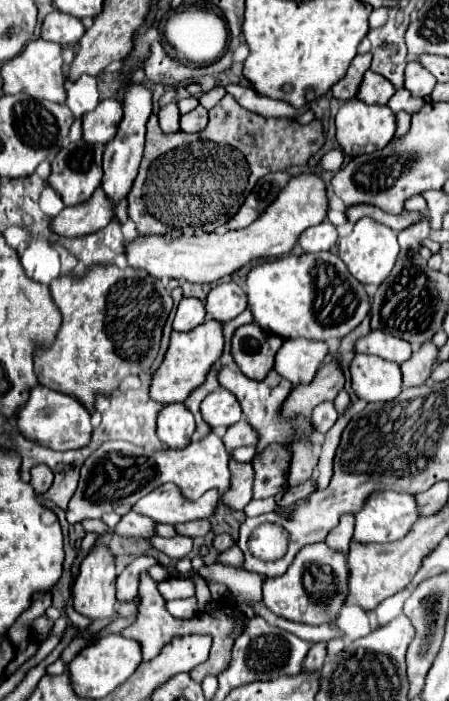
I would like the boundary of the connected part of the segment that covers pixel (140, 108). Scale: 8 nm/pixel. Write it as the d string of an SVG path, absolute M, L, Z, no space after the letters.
M133 84L127 94L125 94L125 102L123 102L123 120L119 124L117 136L107 144L105 154L103 154L103 182L101 188L107 194L107 198L111 200L113 208L127 198L127 194L131 192L131 186L135 182L139 164L141 164L141 156L143 156L143 144L145 144L145 124L147 118L151 114L151 92L147 88L143 88L141 84Z

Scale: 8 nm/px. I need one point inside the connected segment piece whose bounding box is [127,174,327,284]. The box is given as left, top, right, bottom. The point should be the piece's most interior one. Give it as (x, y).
(205, 258)

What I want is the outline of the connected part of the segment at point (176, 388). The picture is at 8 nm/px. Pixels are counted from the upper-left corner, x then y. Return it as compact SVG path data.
M207 320L197 328L193 328L191 332L173 332L165 360L153 374L151 398L163 404L175 404L175 402L183 404L183 400L187 400L187 396L195 388L199 388L199 384L203 384L211 366L221 358L223 348L225 348L223 322L217 320Z

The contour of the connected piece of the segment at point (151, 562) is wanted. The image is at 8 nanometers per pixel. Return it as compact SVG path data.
M137 556L119 576L117 576L117 598L119 600L133 600L137 596L137 582L139 572L159 564L155 556Z

